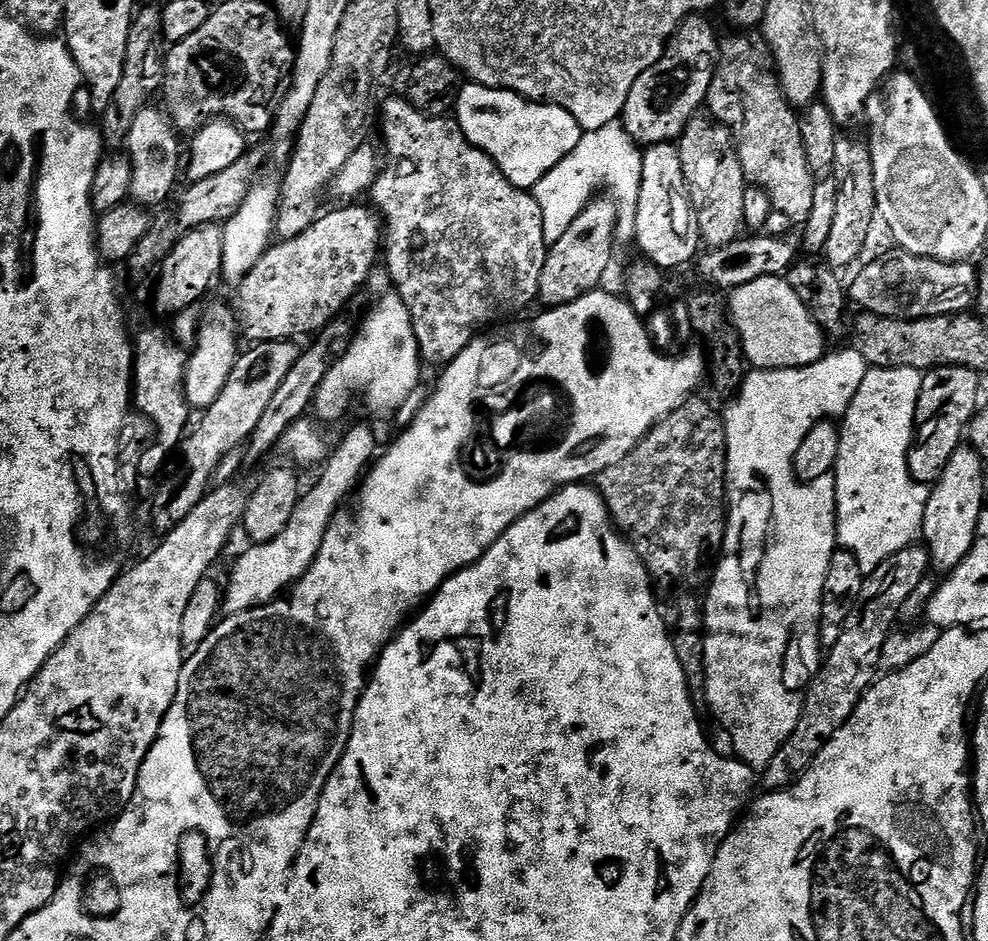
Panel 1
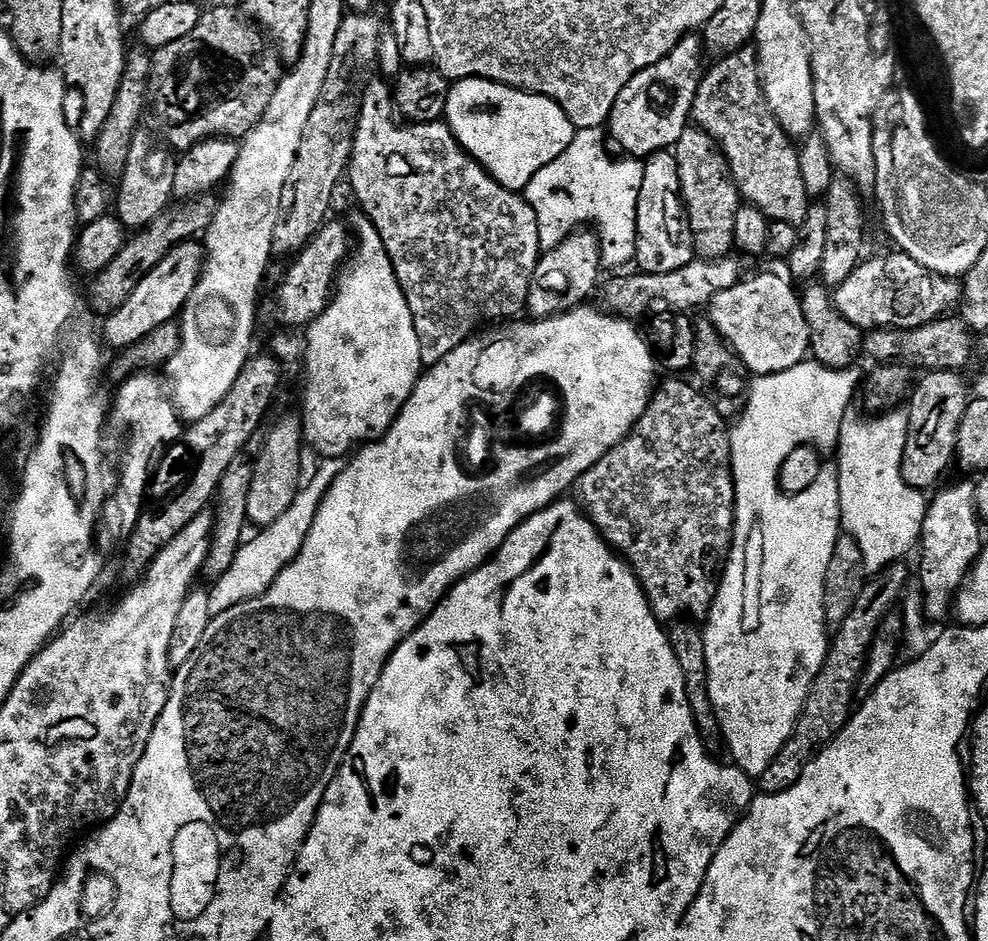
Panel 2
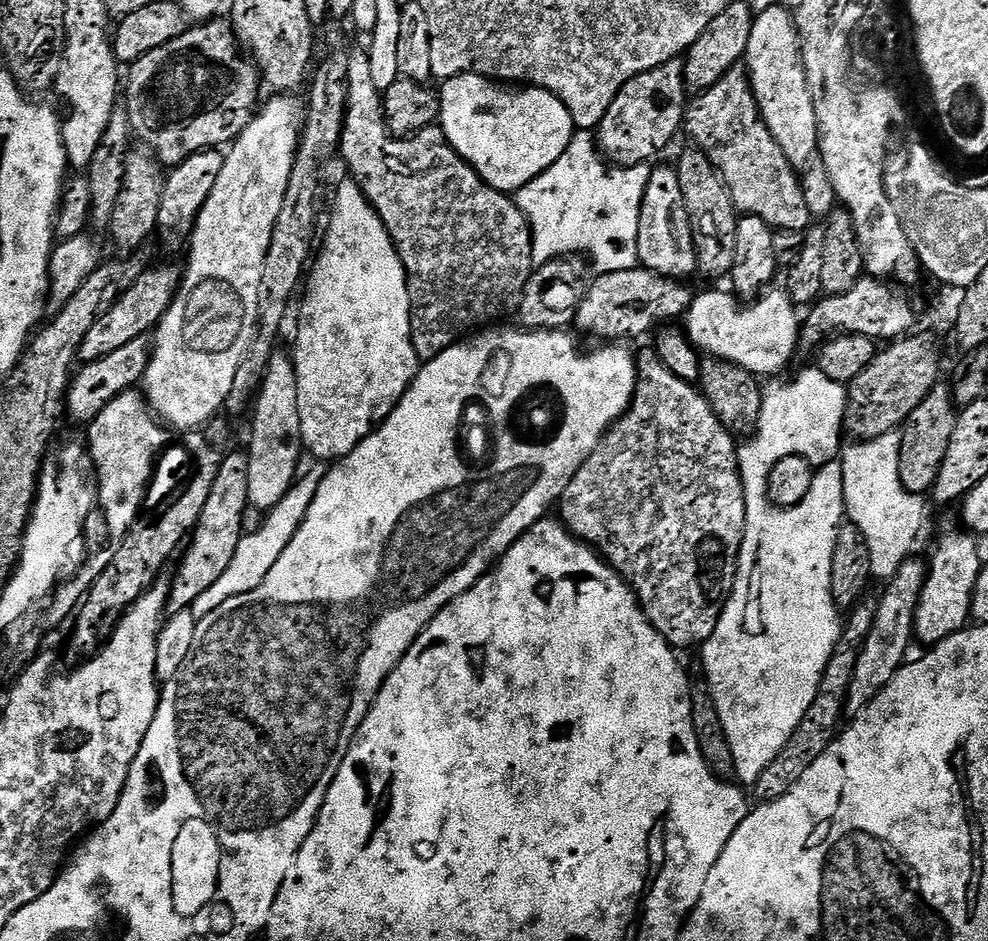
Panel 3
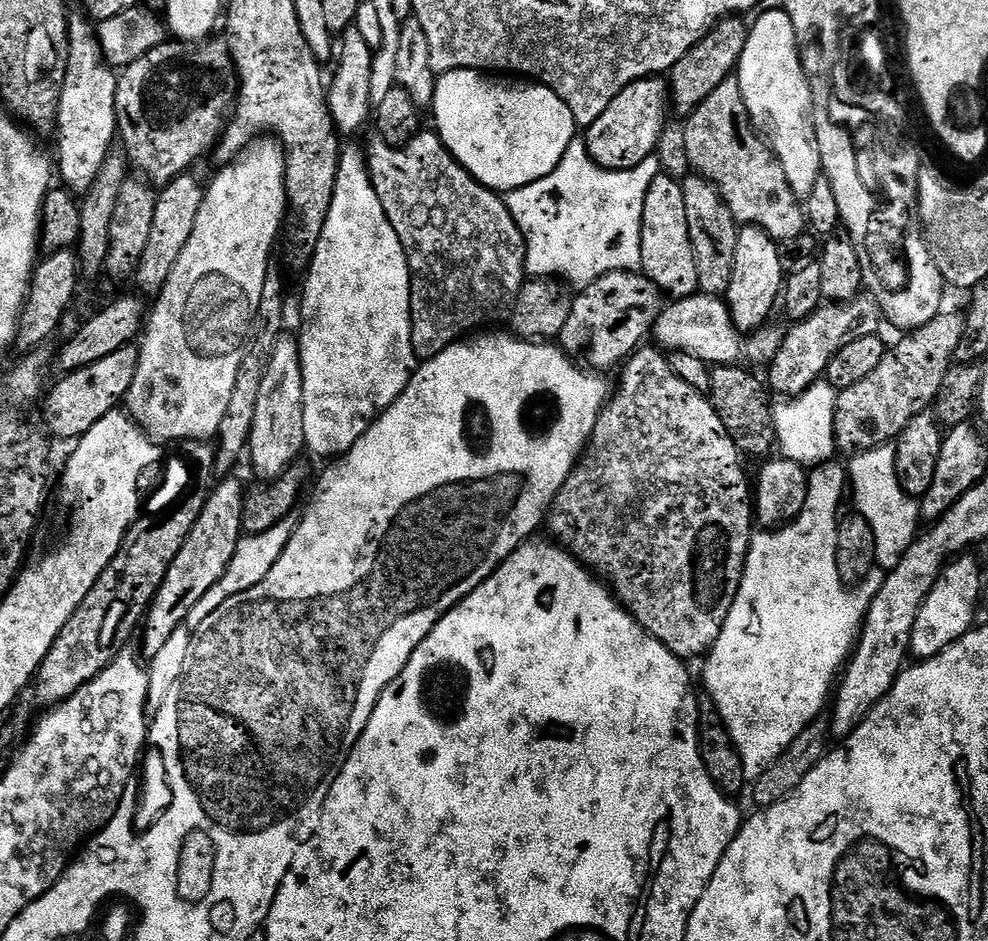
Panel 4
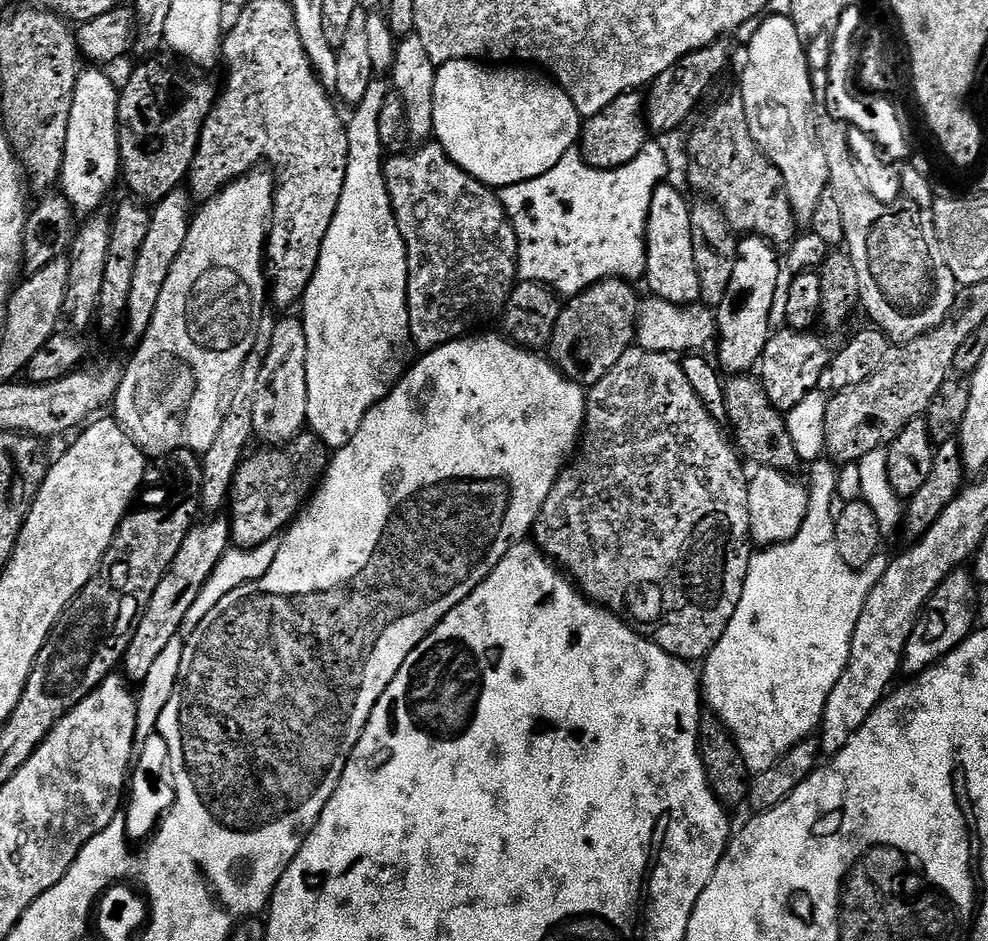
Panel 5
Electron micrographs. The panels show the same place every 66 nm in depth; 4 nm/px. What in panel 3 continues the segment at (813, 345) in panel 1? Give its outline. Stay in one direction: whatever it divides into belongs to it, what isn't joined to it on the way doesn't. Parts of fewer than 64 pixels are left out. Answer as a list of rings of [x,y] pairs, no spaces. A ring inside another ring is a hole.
[[[783,287],[775,288],[768,290],[773,292],[757,295],[751,302],[741,302],[731,291],[697,291],[686,313],[689,340],[701,353],[734,362],[758,378],[780,374],[775,372],[782,371],[791,362],[796,347],[801,347],[802,316],[796,313],[797,305],[792,303],[787,291]]]

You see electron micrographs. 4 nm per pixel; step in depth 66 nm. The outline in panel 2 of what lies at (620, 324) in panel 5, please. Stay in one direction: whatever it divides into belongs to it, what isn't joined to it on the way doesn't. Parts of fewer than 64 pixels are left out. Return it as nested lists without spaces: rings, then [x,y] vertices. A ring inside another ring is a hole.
[[[729,254],[718,258],[717,260],[695,259],[686,266],[682,266],[682,270],[674,270],[670,274],[635,274],[636,276],[620,276],[624,274],[616,274],[608,285],[605,283],[604,288],[604,304],[603,307],[609,313],[615,314],[621,318],[627,318],[633,322],[639,321],[639,316],[643,312],[651,313],[653,311],[652,304],[656,304],[661,300],[661,305],[667,306],[669,309],[677,312],[691,313],[692,308],[703,309],[711,304],[712,299],[718,294],[722,294],[722,290],[730,290],[730,286],[740,283],[745,279],[744,272],[745,261],[739,255]]]

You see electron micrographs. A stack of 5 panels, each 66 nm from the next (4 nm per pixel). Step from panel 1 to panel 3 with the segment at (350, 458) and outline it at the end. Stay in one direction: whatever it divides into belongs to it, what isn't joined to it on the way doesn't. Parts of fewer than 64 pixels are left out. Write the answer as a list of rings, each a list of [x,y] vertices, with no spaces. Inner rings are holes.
[[[320,462],[315,463],[314,466],[308,473],[305,471],[292,485],[282,502],[267,513],[260,530],[254,533],[252,531],[245,533],[234,552],[234,560],[226,568],[225,574],[222,574],[222,577],[210,586],[210,589],[195,600],[190,610],[198,622],[211,617],[212,613],[230,598],[257,589],[265,580],[267,574],[273,569],[274,563],[278,562],[278,558],[282,556],[282,552],[286,550],[286,546],[293,540],[294,534],[305,520],[310,502],[314,500],[318,486],[325,477],[327,467]]]

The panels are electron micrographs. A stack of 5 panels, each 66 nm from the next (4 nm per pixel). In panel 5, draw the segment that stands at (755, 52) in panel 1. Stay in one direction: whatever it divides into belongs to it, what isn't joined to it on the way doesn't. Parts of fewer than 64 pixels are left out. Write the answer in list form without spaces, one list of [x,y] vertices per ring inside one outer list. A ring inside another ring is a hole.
[[[739,94],[726,97],[693,130],[688,152],[692,155],[688,164],[689,186],[719,208],[733,232],[760,236],[773,246],[788,246],[796,240],[798,221],[792,213],[782,174],[754,142]]]

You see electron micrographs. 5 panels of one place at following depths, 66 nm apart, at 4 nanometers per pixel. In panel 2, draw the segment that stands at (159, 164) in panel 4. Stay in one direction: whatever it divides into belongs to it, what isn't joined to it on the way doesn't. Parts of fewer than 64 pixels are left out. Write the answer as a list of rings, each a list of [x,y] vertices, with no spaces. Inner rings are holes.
[[[216,8],[205,11],[198,26],[178,42],[151,53],[150,112],[156,115],[155,131],[169,148],[183,154],[204,139],[242,140],[264,120],[270,101],[284,75],[284,63],[265,33],[238,10]]]

